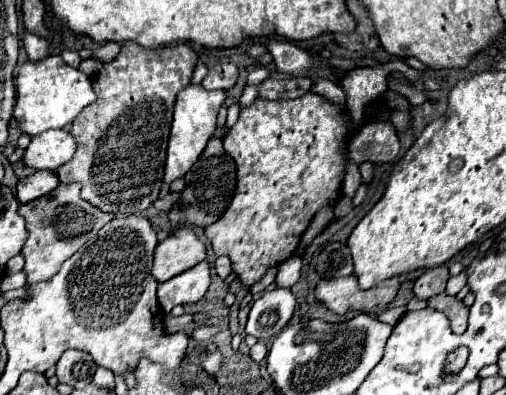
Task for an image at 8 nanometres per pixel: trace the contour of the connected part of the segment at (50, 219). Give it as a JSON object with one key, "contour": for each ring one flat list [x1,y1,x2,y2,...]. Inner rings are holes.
{"contour":[[59,184,51,194,21,204,19,214,25,218,29,232,29,238,21,248,21,256,25,258,23,272,27,276,27,284,49,280,53,274,57,274,61,264,71,258,87,240,91,240,99,228,107,224,107,220,113,218,113,214,107,214,81,200,79,184]]}

